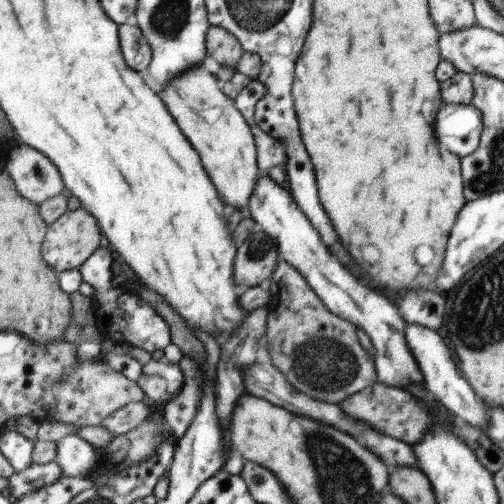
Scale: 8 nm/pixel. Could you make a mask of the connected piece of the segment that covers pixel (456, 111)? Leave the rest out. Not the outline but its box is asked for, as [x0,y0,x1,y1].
[437,104,482,156]

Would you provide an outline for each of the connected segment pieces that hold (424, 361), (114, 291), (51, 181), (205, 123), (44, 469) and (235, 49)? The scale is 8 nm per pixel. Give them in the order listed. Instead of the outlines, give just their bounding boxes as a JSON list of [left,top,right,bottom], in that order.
[[404,324,489,433],[78,248,170,353],[3,142,63,205],[163,64,257,211],[4,460,61,501],[206,25,243,72]]

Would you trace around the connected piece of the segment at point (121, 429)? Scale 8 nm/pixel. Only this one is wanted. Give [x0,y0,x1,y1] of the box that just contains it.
[101,402,151,435]

